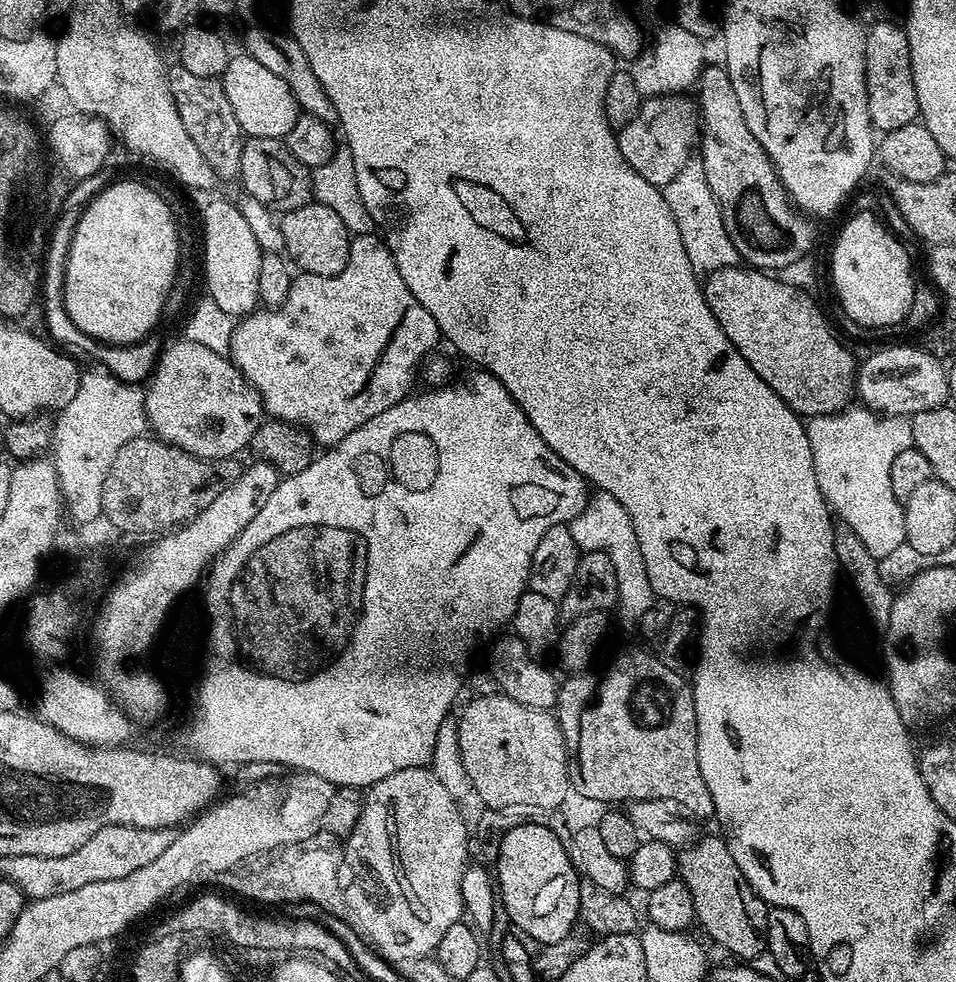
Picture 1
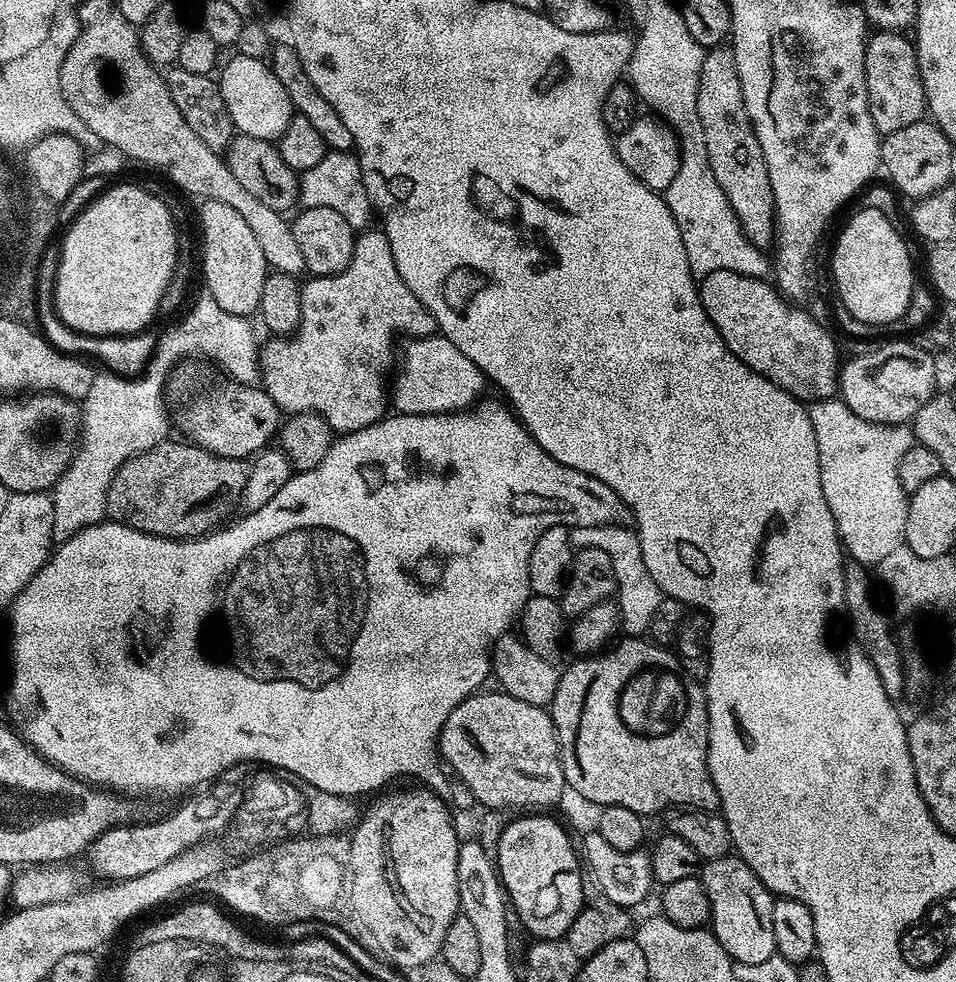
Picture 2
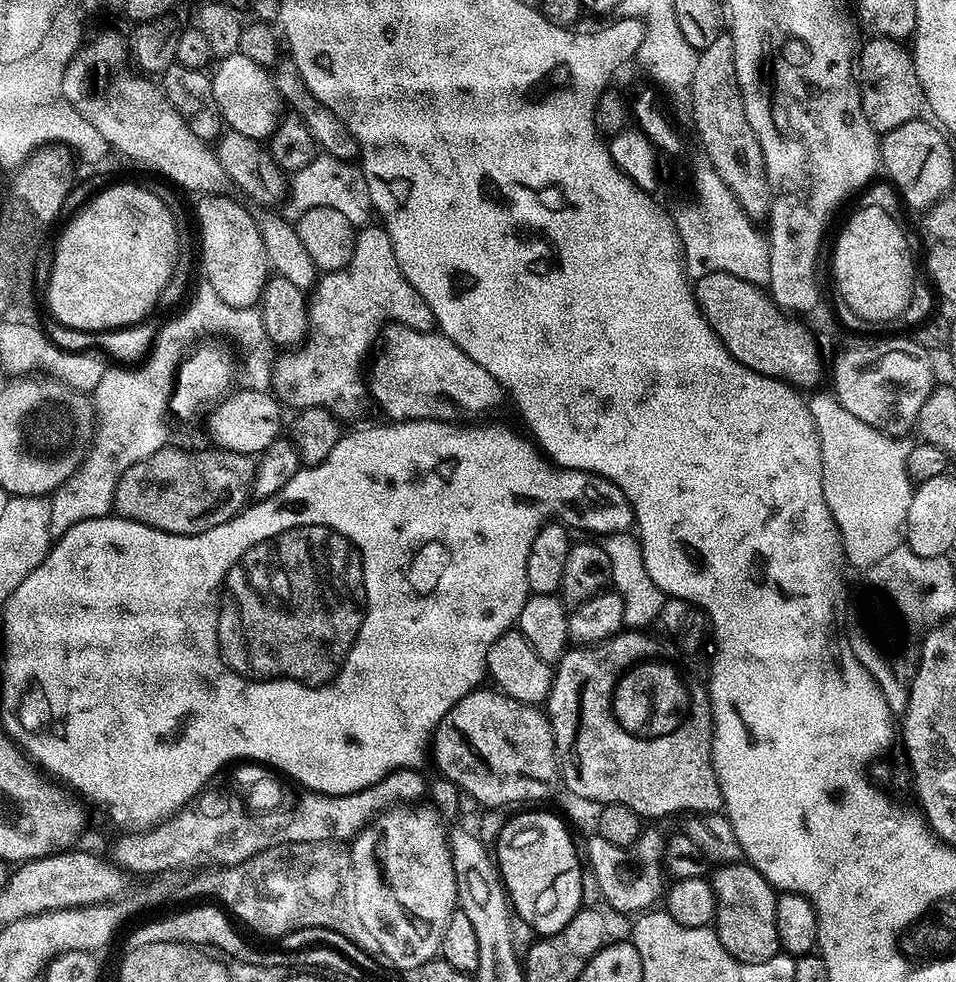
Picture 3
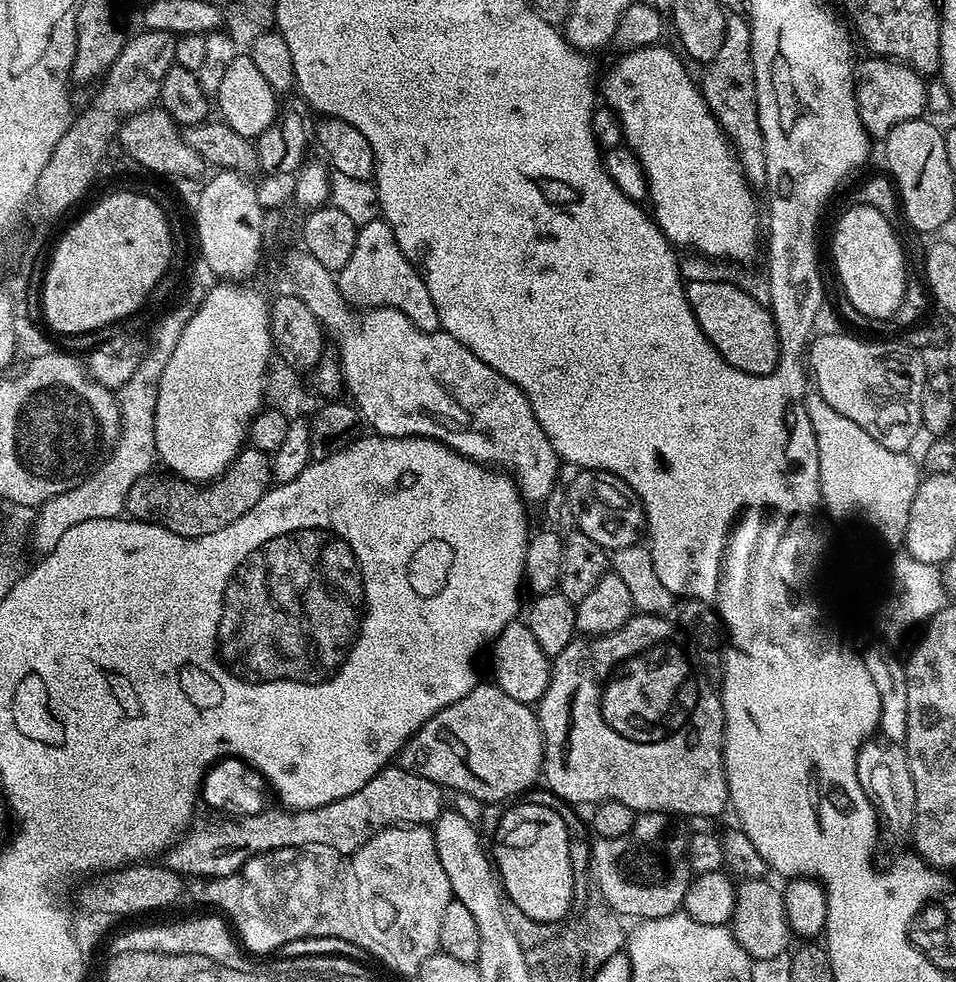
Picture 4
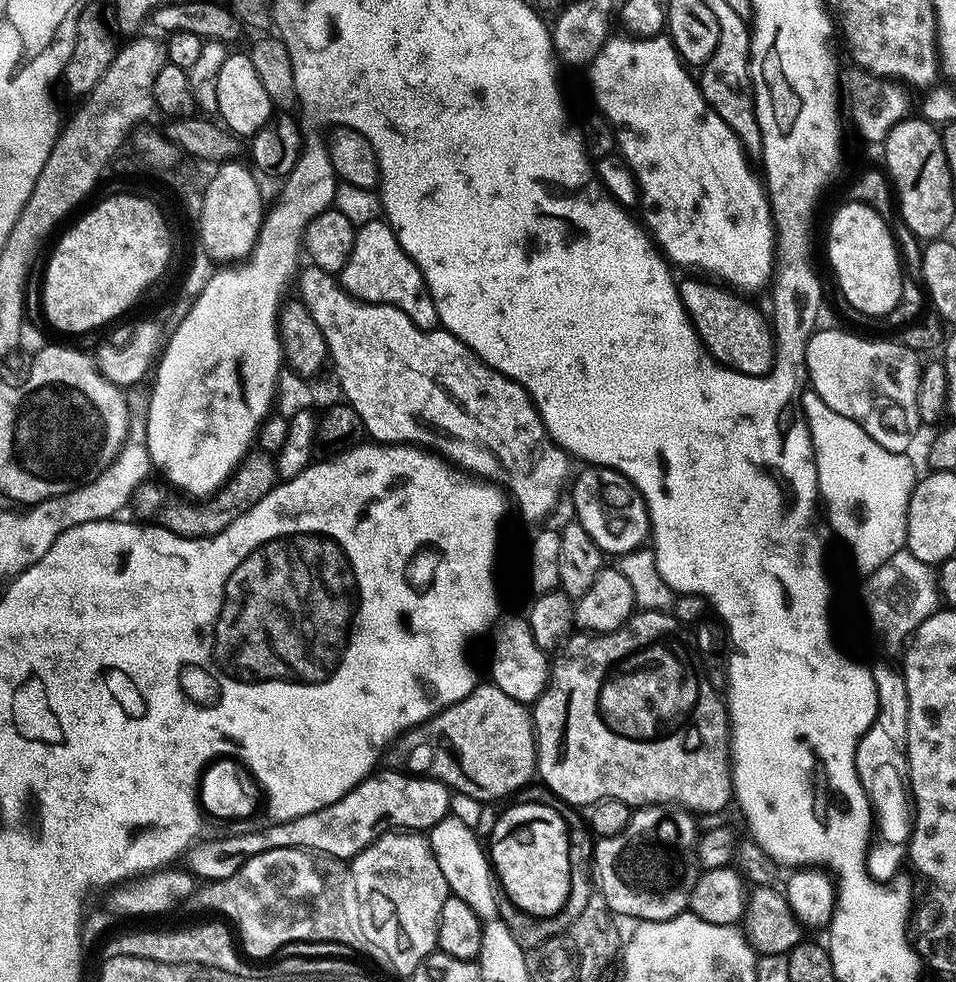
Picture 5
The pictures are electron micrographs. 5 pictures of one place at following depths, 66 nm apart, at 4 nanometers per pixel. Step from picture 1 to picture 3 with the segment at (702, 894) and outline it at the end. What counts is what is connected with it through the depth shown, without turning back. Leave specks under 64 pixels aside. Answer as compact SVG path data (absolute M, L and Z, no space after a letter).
M747 862L725 864L717 867L715 872L714 887L718 911L714 924L722 946L740 964L766 962L766 958L774 958L774 954L781 951L776 921L777 889L768 883L758 869Z

